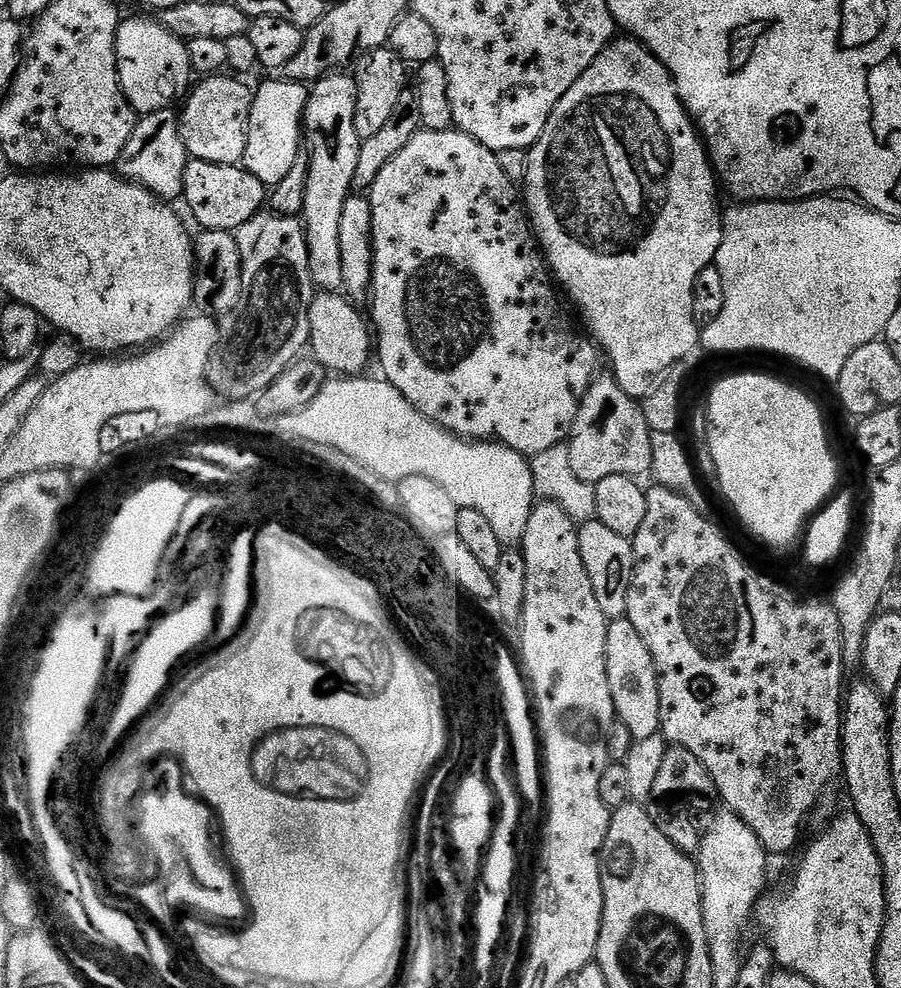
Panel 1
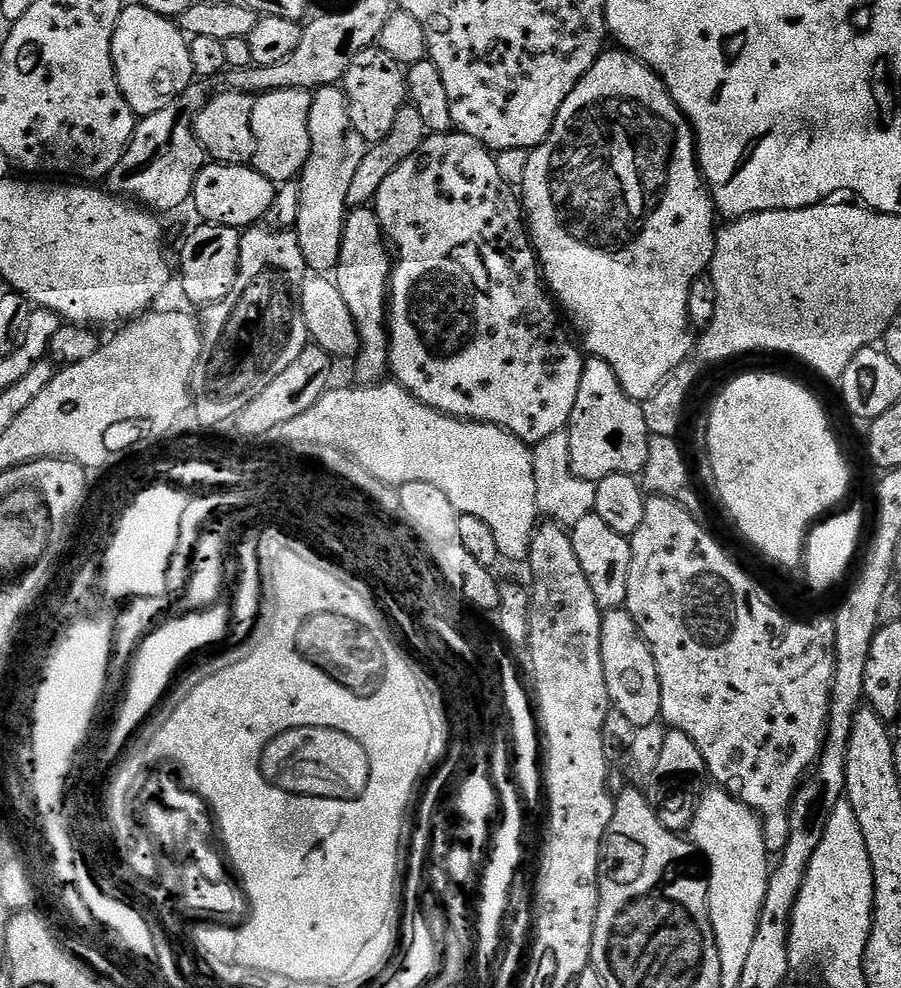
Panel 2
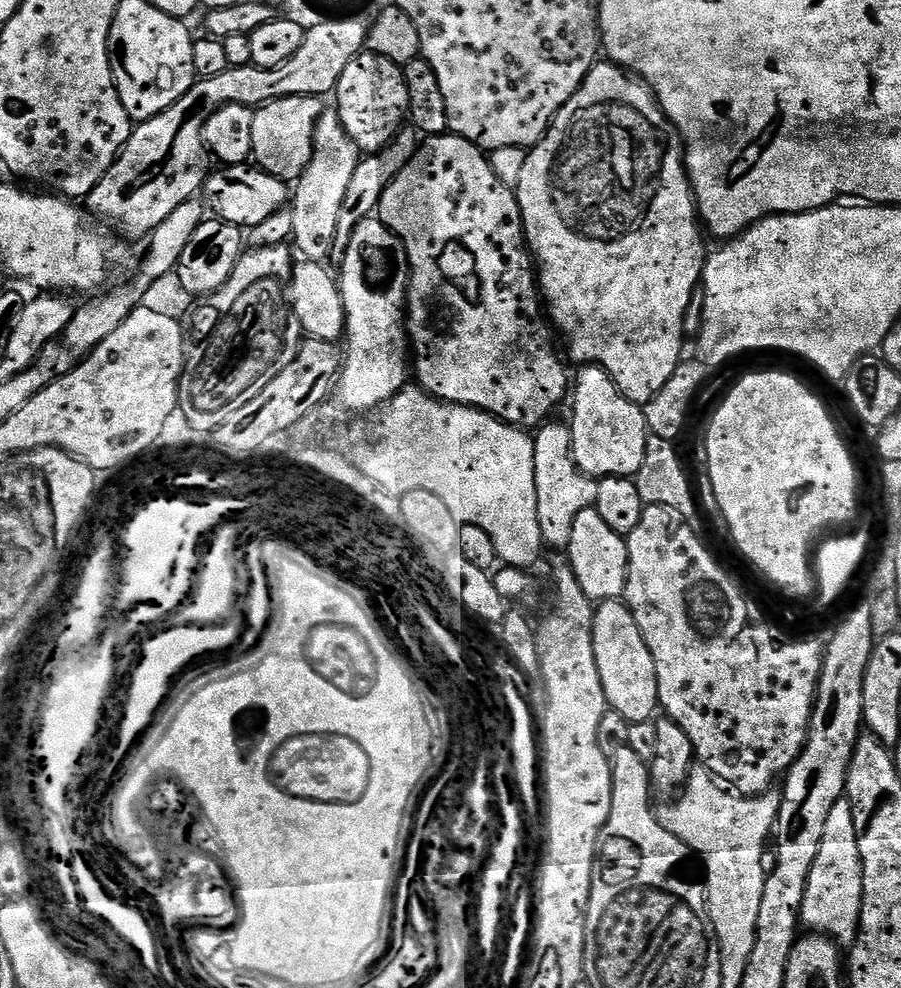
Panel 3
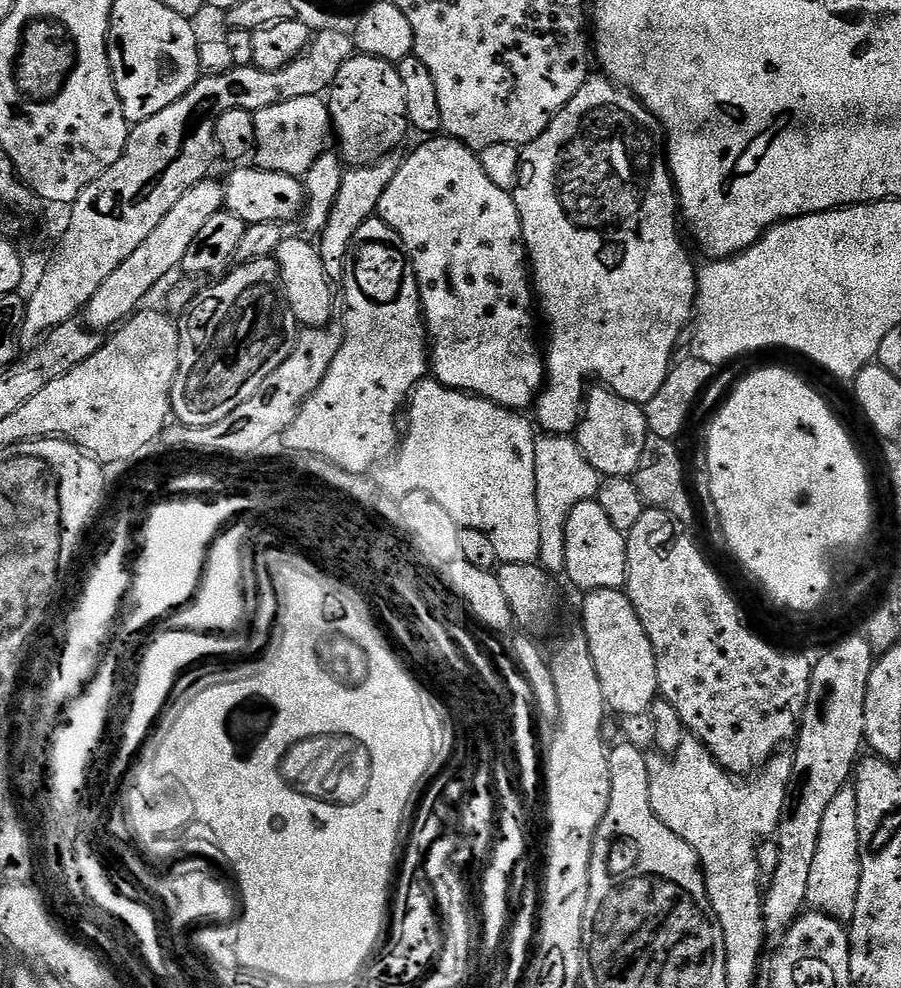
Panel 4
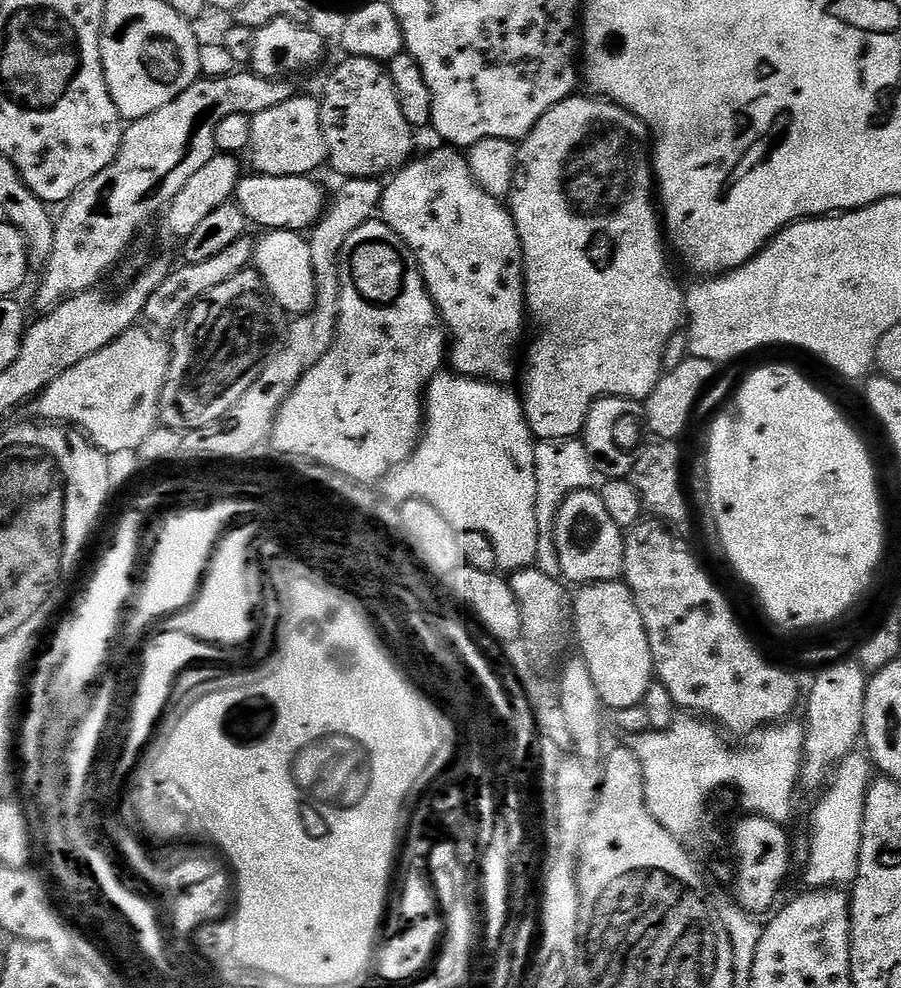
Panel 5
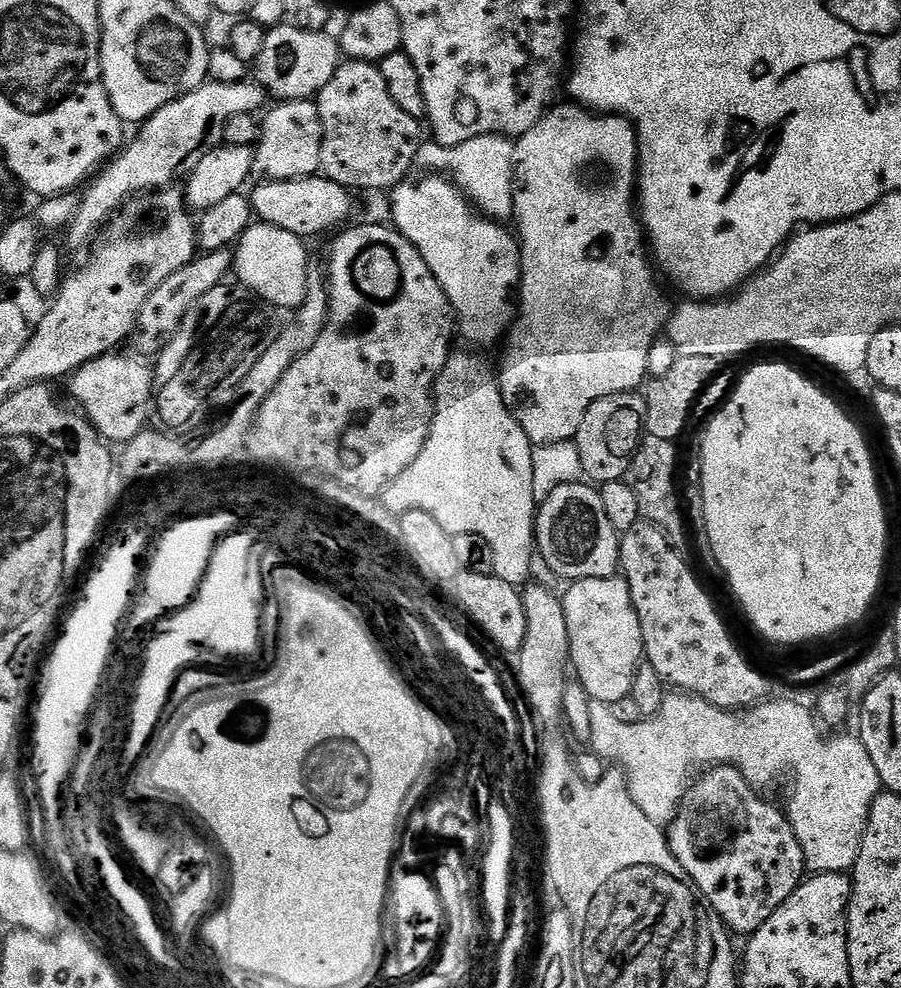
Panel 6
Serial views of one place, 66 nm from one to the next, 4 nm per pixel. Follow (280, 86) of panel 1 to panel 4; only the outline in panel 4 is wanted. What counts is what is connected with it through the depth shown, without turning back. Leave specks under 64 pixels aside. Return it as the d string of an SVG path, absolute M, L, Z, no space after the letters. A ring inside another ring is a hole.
M321 97L294 98L290 102L278 102L278 106L266 106L255 113L257 165L278 174L307 176L310 166L325 151L324 139L330 136L328 105Z

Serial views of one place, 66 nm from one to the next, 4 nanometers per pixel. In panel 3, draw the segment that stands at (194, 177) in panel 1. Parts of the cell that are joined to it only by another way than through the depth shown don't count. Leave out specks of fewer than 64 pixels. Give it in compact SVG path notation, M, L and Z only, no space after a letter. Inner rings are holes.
M248 164L224 166L219 170L221 172L213 171L209 175L202 189L203 199L213 217L236 224L242 230L249 230L266 221L276 211L289 207L290 188L284 185L287 183L281 177L271 176L263 168Z

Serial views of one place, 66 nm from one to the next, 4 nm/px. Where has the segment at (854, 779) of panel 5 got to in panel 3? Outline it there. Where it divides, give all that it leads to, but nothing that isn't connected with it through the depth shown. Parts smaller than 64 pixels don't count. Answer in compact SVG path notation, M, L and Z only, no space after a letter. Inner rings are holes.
M845 798L837 802L834 810L830 810L830 818L826 818L822 847L818 850L818 858L814 858L810 882L806 882L806 898L800 911L803 927L841 945L851 945L860 930L863 897L864 867L860 857L860 839L856 837L854 830L852 803Z

